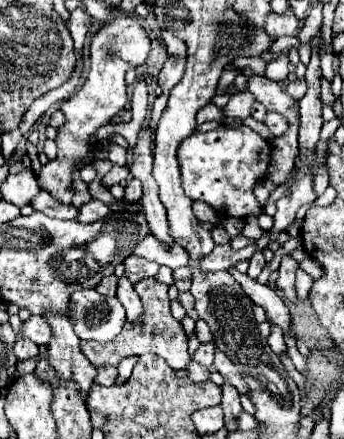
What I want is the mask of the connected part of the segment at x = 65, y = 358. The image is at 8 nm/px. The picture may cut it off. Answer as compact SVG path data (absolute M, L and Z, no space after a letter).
M45 312L43 318L53 330L53 338L47 344L51 366L61 374L61 378L73 378L81 386L81 396L85 398L93 386L93 374L97 374L97 368L89 366L85 356L81 356L81 340L73 334L73 326L67 316Z

